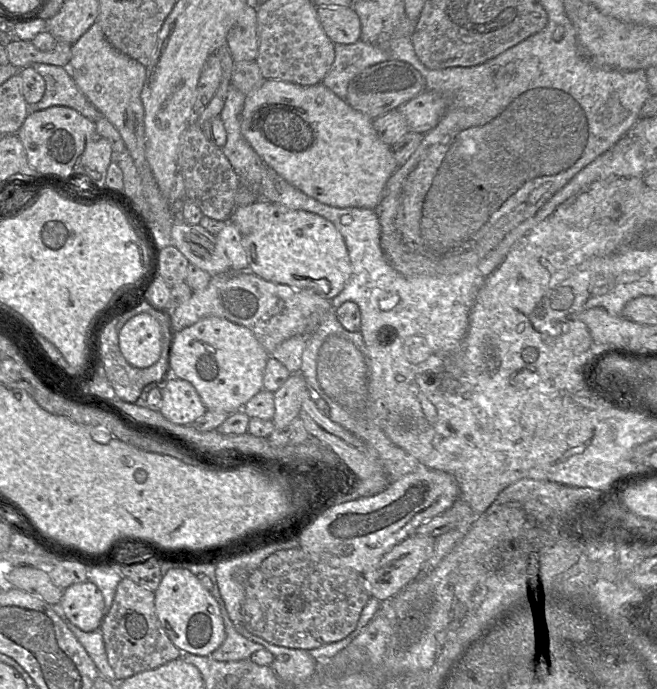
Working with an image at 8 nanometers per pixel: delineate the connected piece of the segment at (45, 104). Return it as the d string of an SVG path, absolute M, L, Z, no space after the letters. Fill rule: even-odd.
M43 63L31 66L44 78L46 89L38 103L28 105L28 115L52 106L65 106L93 122L103 116L79 90L69 73L69 68Z

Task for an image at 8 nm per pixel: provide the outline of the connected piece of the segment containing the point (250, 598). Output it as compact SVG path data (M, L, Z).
M292 548L271 554L250 573L242 615L247 630L268 643L311 650L348 636L369 599L362 574L314 561L301 548Z

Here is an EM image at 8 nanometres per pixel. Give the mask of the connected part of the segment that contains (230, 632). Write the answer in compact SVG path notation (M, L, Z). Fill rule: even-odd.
M214 584L211 595L219 605L226 637L221 646L209 655L210 658L221 662L241 661L249 659L255 651L265 650L260 645L246 639L235 630L226 611L217 584Z

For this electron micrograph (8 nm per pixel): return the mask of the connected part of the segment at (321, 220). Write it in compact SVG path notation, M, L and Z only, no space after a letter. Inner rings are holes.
M259 199L250 205L236 207L228 221L231 221L241 234L249 270L260 278L288 285L299 291L313 291L332 300L344 289L351 276L352 266L343 236L332 222L318 214Z

